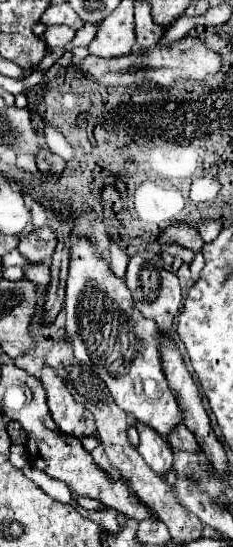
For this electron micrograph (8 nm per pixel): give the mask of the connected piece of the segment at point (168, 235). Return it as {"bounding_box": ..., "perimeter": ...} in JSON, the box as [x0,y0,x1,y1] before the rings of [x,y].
{"bounding_box":[160,223,204,253],"perimeter":[[[178,223],[178,225],[174,225],[174,227],[168,227],[168,229],[160,235],[160,241],[162,241],[162,243],[176,241],[178,245],[182,245],[182,247],[194,251],[194,253],[198,253],[198,251],[202,249],[202,245],[204,245],[200,233],[198,233],[192,225],[184,225],[184,223]]]}

